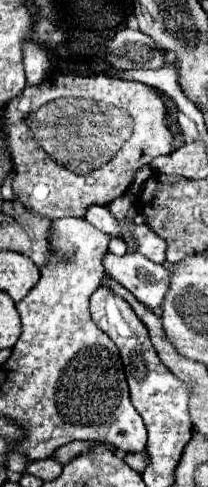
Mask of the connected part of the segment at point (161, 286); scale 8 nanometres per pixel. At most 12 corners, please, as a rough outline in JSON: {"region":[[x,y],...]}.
{"region":[[108,252],[104,270],[150,310],[164,304],[172,276],[128,252]]}

